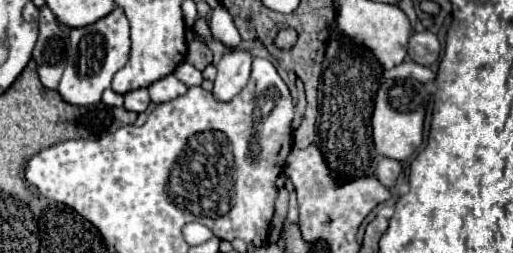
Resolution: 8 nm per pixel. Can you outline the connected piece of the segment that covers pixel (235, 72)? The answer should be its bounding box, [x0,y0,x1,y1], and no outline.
[212,49,252,101]

